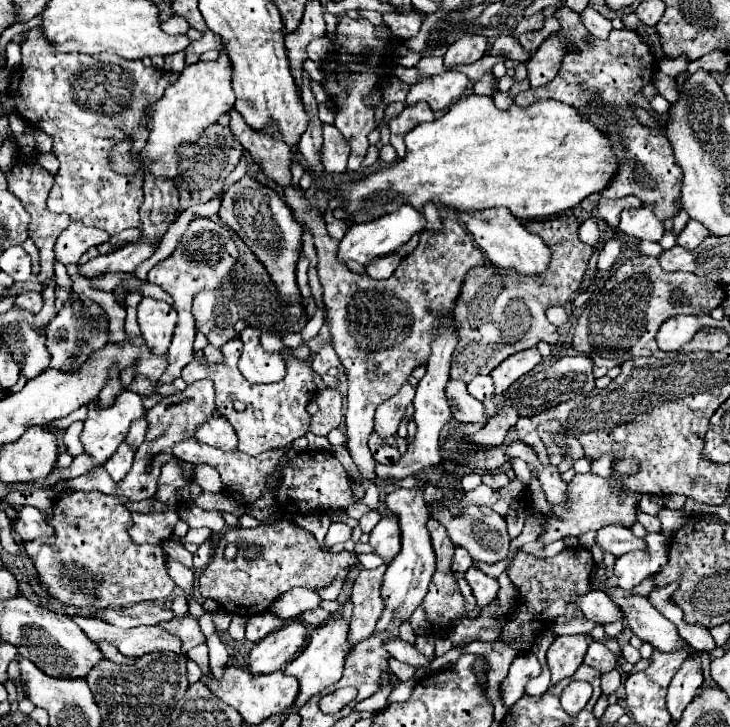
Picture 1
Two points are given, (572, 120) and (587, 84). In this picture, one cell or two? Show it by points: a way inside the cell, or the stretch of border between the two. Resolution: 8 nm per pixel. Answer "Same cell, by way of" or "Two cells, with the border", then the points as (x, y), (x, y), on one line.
Two cells, with the border (538, 101), (554, 99), (555, 101), (572, 105), (579, 113), (588, 116), (588, 121), (591, 121), (608, 138)

